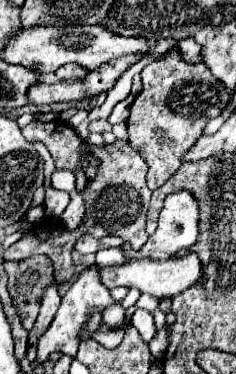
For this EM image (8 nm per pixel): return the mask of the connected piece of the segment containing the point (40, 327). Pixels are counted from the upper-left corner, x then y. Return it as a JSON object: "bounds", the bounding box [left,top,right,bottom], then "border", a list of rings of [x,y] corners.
{"bounds":[28,282,62,342],"border":[[[54,282],[54,284],[50,284],[50,286],[44,290],[40,316],[36,318],[36,324],[34,324],[34,328],[30,330],[28,340],[36,342],[36,340],[46,332],[46,328],[50,326],[50,322],[52,322],[56,310],[58,310],[58,306],[60,306],[60,300],[62,300],[62,298],[60,298],[60,294],[58,294],[58,284]]]}

